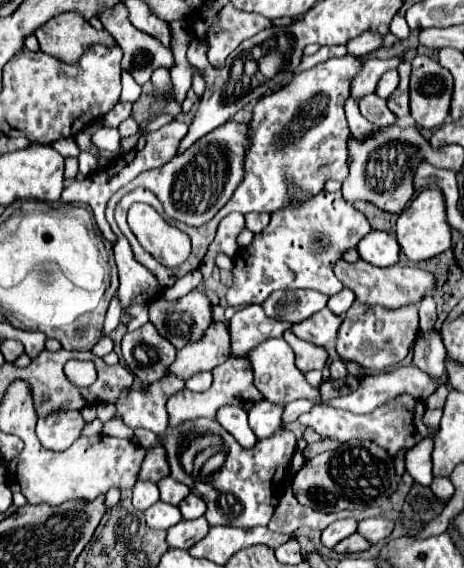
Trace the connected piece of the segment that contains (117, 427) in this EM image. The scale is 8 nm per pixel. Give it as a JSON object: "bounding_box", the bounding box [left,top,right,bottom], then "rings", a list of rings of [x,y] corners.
{"bounding_box":[103,417,133,439],"rings":[[[113,417],[109,423],[105,423],[103,433],[111,435],[111,437],[119,437],[119,439],[131,439],[133,437],[133,431],[125,423],[121,423],[119,417]]]}

